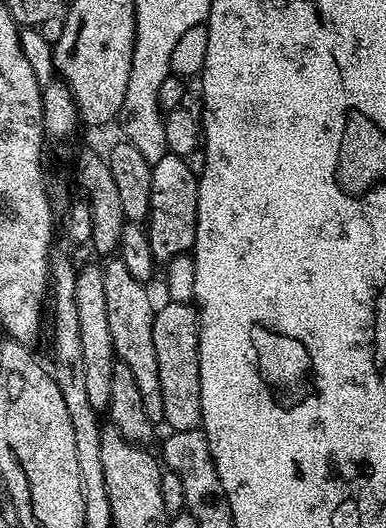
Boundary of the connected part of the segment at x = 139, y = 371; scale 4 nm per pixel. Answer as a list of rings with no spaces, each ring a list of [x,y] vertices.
[[[115,256],[108,262],[111,263],[103,266],[105,312],[109,312],[109,332],[113,332],[115,357],[129,364],[133,380],[137,380],[137,388],[141,391],[141,400],[145,403],[145,416],[159,424],[163,422],[161,376],[157,372],[157,348],[153,348],[153,320],[157,306],[151,303],[151,294],[145,283],[132,276],[121,259]]]

